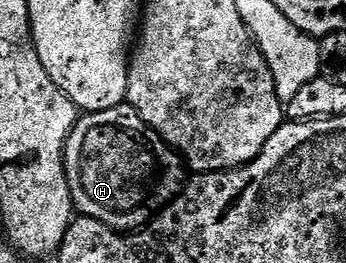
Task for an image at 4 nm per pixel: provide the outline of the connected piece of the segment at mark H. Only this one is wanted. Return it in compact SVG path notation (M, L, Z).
M127 106L83 113L68 135L64 147L64 169L72 191L73 209L79 215L89 216L117 230L143 228L156 213L180 195L186 183L186 165L180 153Z

